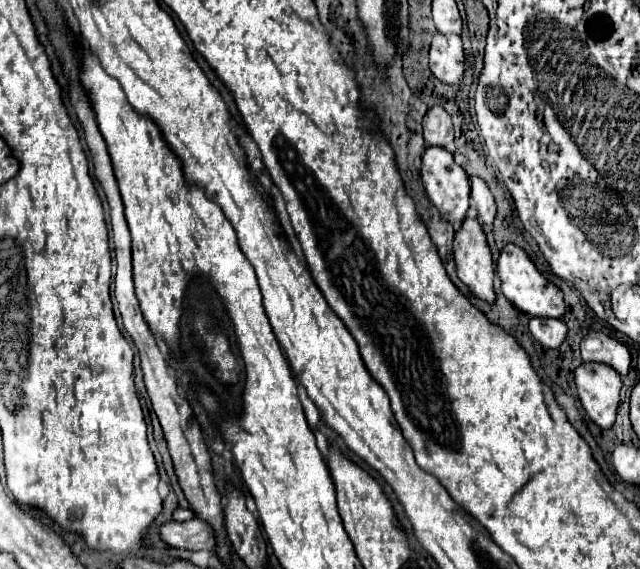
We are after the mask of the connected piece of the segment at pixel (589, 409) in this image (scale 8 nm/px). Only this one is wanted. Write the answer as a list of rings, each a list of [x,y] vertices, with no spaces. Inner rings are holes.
[[[582,363],[574,369],[574,383],[586,415],[602,429],[610,429],[616,419],[622,379],[610,365]]]

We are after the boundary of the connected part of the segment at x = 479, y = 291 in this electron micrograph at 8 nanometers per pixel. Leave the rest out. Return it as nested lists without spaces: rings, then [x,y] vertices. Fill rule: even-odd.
[[[466,219],[454,239],[454,261],[462,283],[482,301],[496,303],[492,253],[478,219]]]

